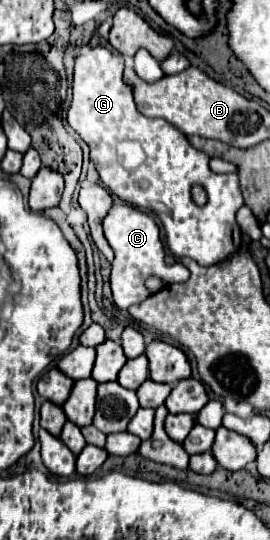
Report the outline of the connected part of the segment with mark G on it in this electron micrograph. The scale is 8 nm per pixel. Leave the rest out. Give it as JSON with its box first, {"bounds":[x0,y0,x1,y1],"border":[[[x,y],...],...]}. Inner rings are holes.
{"bounds":[67,47,243,265],"border":[[[95,47],[85,53],[81,53],[75,59],[75,77],[73,77],[73,101],[67,111],[69,125],[81,135],[81,139],[89,145],[91,149],[91,161],[97,165],[101,181],[107,189],[111,189],[119,199],[153,211],[165,229],[165,239],[167,239],[167,249],[175,257],[191,257],[201,265],[215,265],[227,259],[231,253],[235,253],[241,245],[241,229],[237,227],[235,213],[243,205],[243,195],[239,189],[239,175],[237,173],[223,173],[217,175],[209,169],[209,157],[201,151],[197,151],[187,137],[167,123],[165,119],[151,119],[139,113],[135,99],[133,99],[133,89],[123,81],[123,61],[115,53],[107,51],[105,47]],[[125,139],[137,139],[143,143],[145,149],[145,161],[137,169],[125,169],[117,161],[117,143]],[[195,183],[201,183],[207,189],[207,205],[197,207],[191,199],[191,187]]]}

